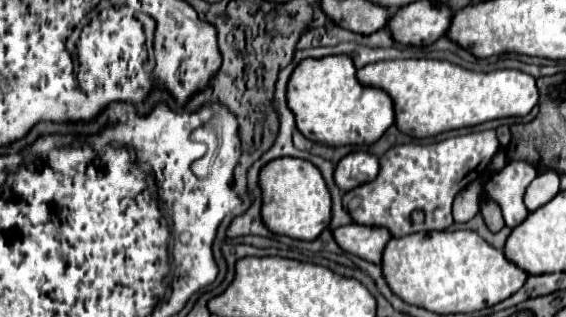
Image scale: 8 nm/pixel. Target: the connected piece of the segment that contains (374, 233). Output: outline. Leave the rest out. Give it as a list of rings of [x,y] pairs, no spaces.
[[[349,223],[345,227],[333,229],[333,239],[337,241],[337,245],[343,251],[353,253],[369,263],[379,265],[381,253],[385,249],[385,243],[391,239],[391,233],[381,227],[367,227],[367,225]]]

